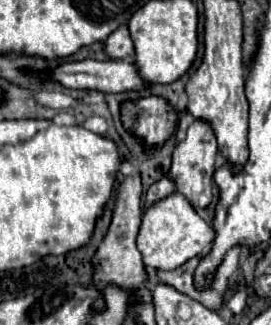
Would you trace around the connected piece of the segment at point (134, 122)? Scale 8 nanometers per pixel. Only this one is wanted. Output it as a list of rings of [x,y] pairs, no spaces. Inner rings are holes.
[[[145,97],[121,105],[123,125],[143,137],[149,145],[161,145],[173,133],[175,113],[161,97]]]

